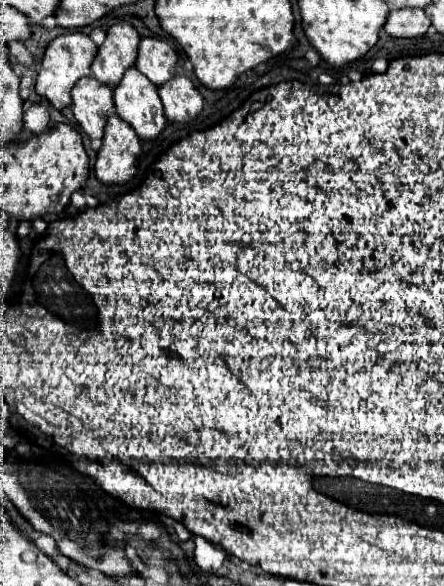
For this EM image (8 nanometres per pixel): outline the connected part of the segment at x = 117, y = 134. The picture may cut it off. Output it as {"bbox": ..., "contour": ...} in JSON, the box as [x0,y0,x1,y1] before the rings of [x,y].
{"bbox":[94,114,140,184],"contour":[[[110,114],[102,146],[96,156],[94,174],[104,184],[124,184],[136,174],[136,156],[140,154],[140,138],[118,114]]]}

